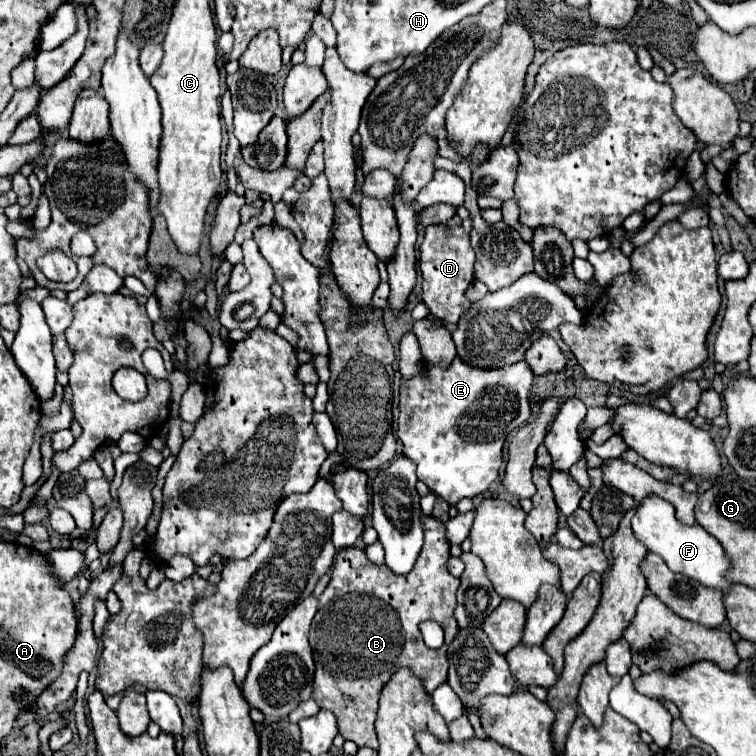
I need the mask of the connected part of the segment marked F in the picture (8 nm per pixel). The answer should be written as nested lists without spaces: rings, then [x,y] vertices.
[[[646,496],[644,502],[636,504],[636,514],[632,518],[632,532],[648,548],[648,552],[662,556],[672,572],[682,572],[688,578],[692,578],[704,586],[718,588],[722,592],[728,592],[728,588],[732,586],[726,580],[730,560],[726,560],[726,554],[724,554],[722,546],[718,544],[718,540],[714,536],[710,536],[698,524],[688,526],[688,524],[678,522],[674,516],[672,504],[668,504],[666,500],[658,498],[658,496]]]

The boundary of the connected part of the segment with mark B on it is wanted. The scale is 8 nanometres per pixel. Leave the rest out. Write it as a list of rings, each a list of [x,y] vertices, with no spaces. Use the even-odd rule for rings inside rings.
[[[422,514],[422,530],[424,530],[424,546],[418,554],[414,568],[406,576],[398,576],[390,572],[390,568],[376,566],[366,558],[366,552],[360,548],[342,548],[336,554],[332,566],[332,578],[326,590],[318,596],[318,612],[314,616],[310,628],[310,646],[314,650],[316,676],[314,676],[314,694],[312,698],[322,710],[330,710],[338,720],[338,730],[346,740],[356,742],[358,746],[368,746],[378,750],[376,732],[374,732],[374,710],[378,710],[378,696],[384,684],[392,678],[398,668],[410,668],[422,682],[424,688],[432,694],[438,684],[446,682],[448,660],[446,648],[454,640],[458,632],[458,624],[454,618],[456,608],[456,590],[460,586],[460,578],[452,576],[446,568],[450,558],[450,542],[446,540],[446,528],[440,520]],[[422,620],[434,620],[444,630],[444,646],[432,650],[424,644],[418,624]]]

